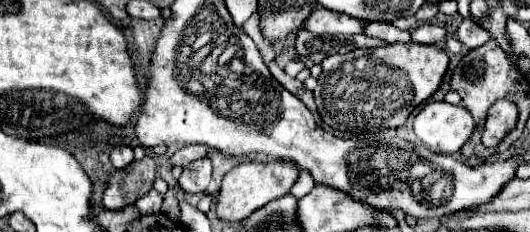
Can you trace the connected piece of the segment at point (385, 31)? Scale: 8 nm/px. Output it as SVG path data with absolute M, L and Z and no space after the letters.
M381 24L379 38L393 44L393 42L411 42L411 34L407 30L399 30L393 24Z

